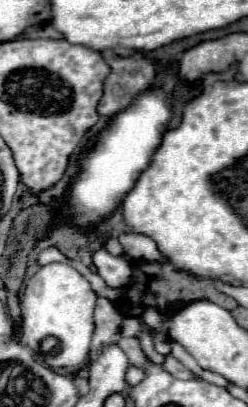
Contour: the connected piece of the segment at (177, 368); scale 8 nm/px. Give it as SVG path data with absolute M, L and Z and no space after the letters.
M168 354L166 356L166 360L164 360L164 368L172 374L172 376L176 376L176 378L180 378L180 380L188 380L188 378L200 378L200 376L196 376L196 374L192 374L192 372L188 372L188 368L184 368L172 354Z

